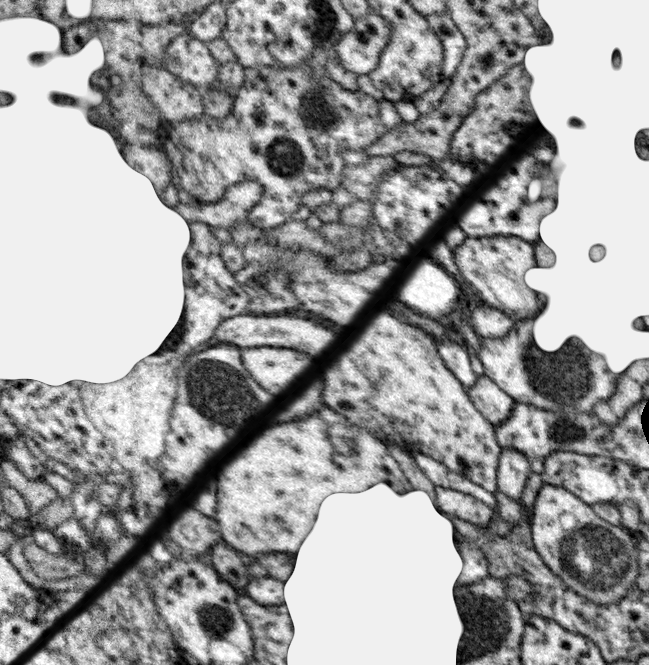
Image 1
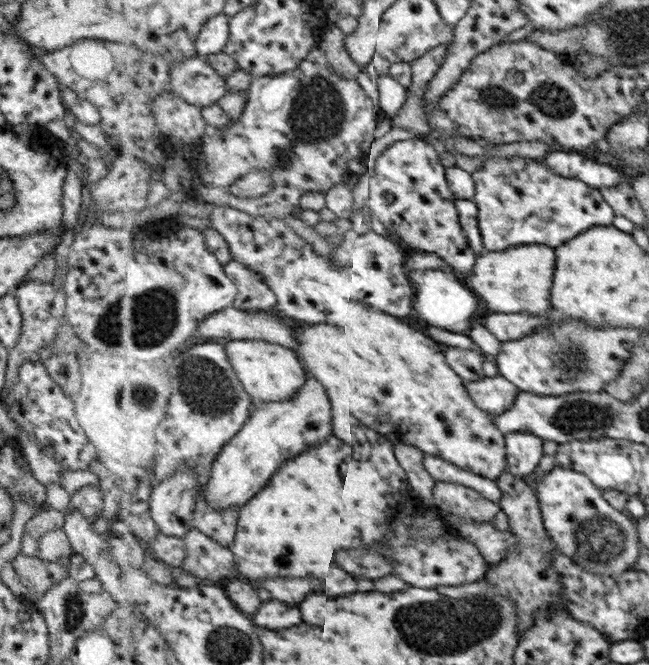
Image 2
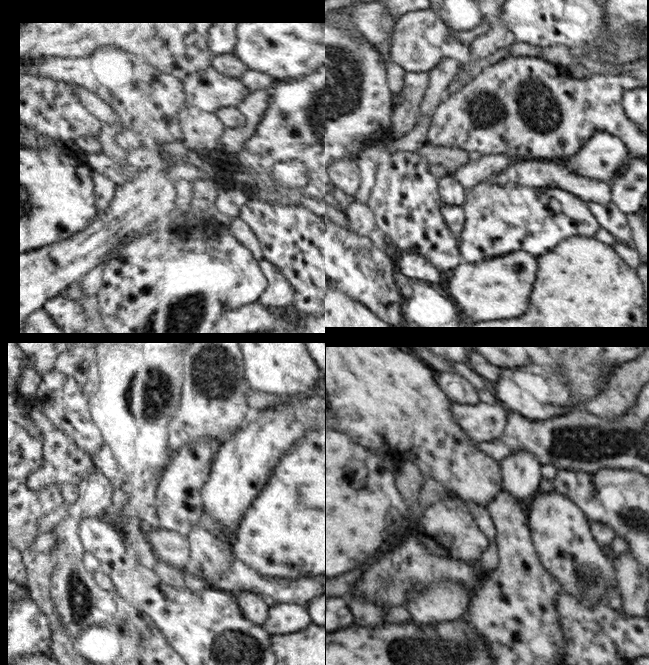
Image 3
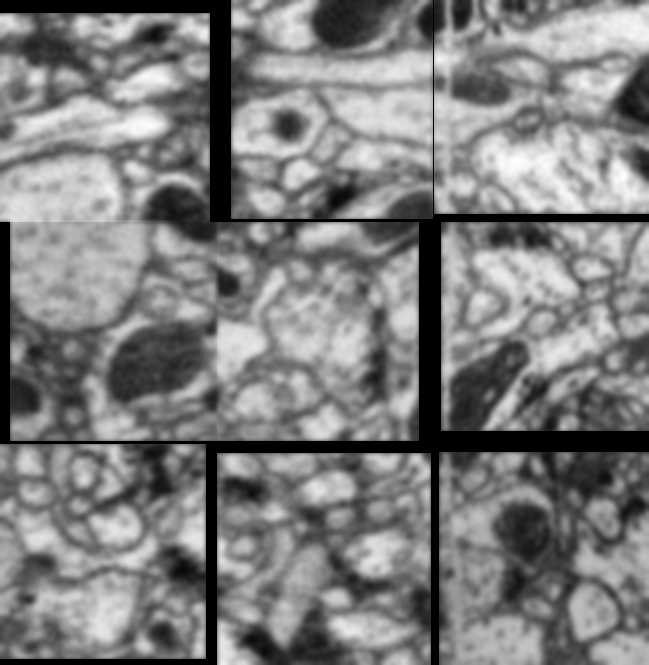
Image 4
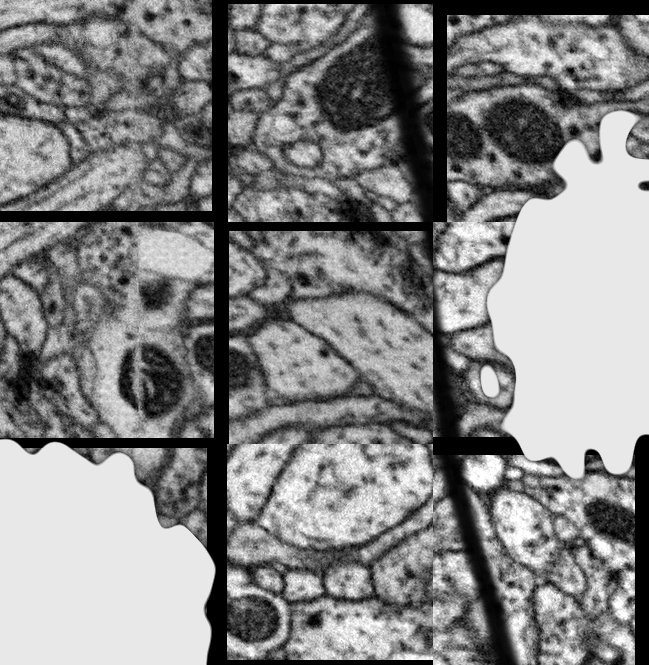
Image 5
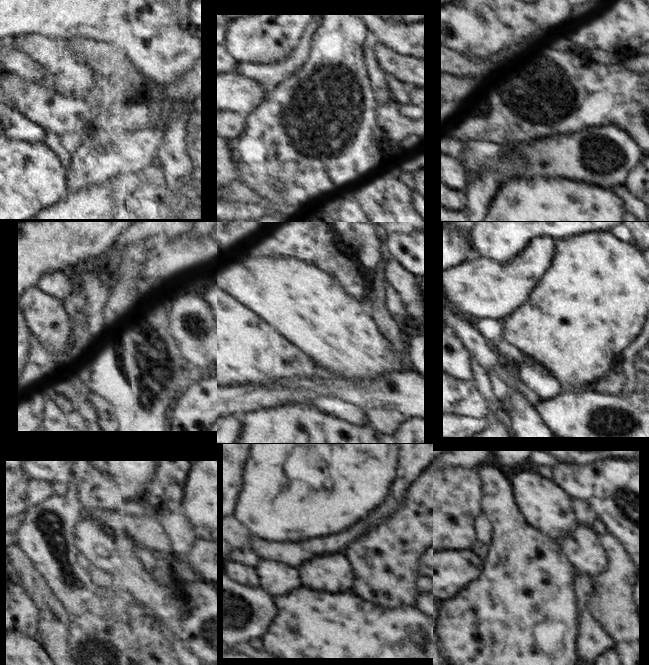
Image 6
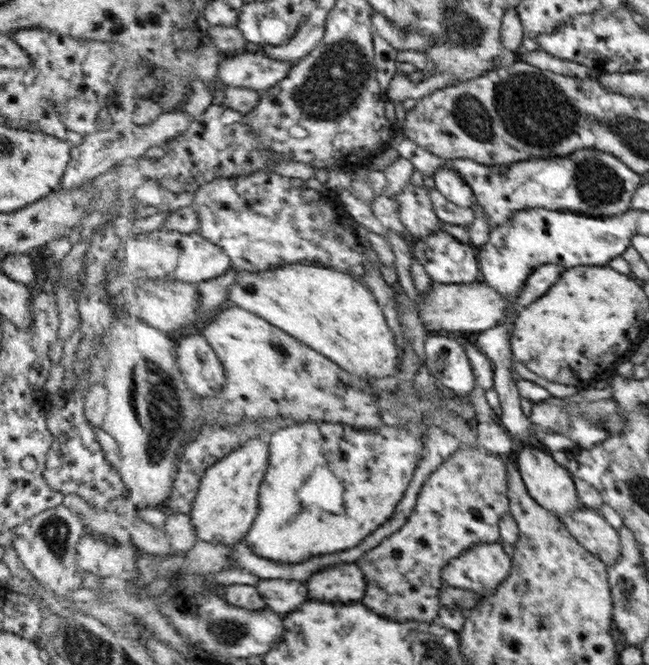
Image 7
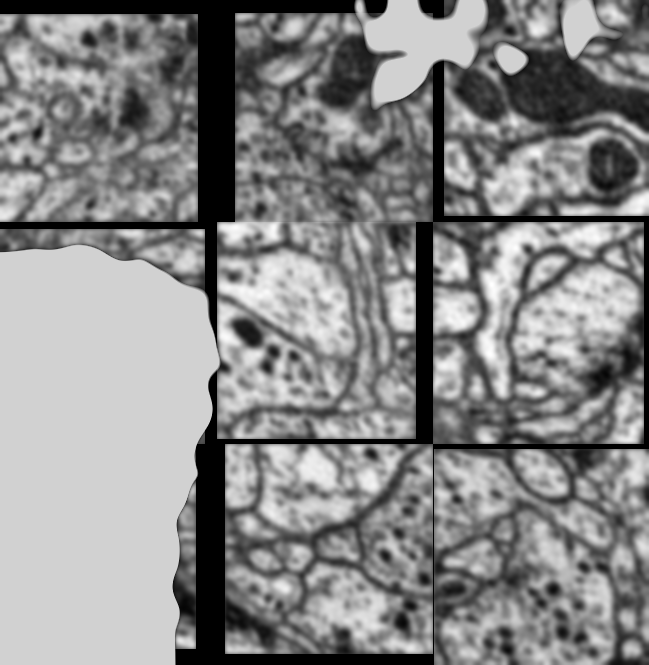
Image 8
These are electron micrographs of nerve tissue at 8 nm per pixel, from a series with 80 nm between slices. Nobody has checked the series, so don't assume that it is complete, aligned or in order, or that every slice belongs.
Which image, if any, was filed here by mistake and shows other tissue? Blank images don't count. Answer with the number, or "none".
4

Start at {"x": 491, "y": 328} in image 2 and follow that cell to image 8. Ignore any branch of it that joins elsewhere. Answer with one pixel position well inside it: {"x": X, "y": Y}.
{"x": 580, "y": 334}

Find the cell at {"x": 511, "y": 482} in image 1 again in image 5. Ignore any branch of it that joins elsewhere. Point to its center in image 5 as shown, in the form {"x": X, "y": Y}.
{"x": 485, "y": 470}

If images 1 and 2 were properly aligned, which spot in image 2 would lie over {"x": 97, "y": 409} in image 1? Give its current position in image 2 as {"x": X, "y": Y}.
{"x": 88, "y": 410}

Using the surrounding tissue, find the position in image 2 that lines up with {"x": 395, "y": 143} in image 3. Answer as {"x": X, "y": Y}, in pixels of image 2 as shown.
{"x": 391, "y": 134}

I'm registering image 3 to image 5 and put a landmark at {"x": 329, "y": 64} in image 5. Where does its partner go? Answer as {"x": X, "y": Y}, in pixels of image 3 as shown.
{"x": 313, "y": 88}

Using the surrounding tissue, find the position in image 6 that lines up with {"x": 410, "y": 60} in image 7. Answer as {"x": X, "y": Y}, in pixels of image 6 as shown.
{"x": 409, "y": 94}

